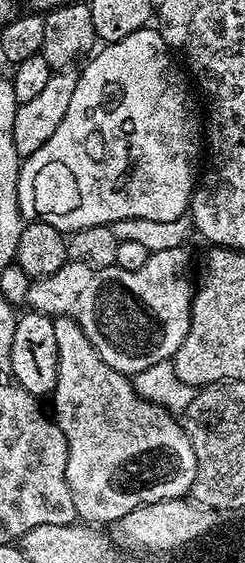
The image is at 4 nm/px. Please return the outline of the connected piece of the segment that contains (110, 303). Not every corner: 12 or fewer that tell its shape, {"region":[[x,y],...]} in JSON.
{"region":[[186,246],[141,269],[68,261],[26,306],[77,321],[105,365],[149,369],[189,333]]}

